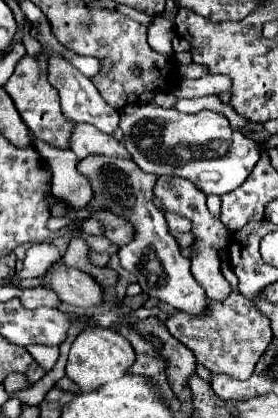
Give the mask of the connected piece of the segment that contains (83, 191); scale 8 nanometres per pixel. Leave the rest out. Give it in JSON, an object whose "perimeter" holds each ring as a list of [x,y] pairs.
{"perimeter":[[[35,140],[35,146],[43,160],[49,162],[53,194],[63,198],[75,210],[85,208],[91,202],[91,186],[77,174],[77,156],[71,150],[55,150],[55,146],[43,144],[41,140]]]}

